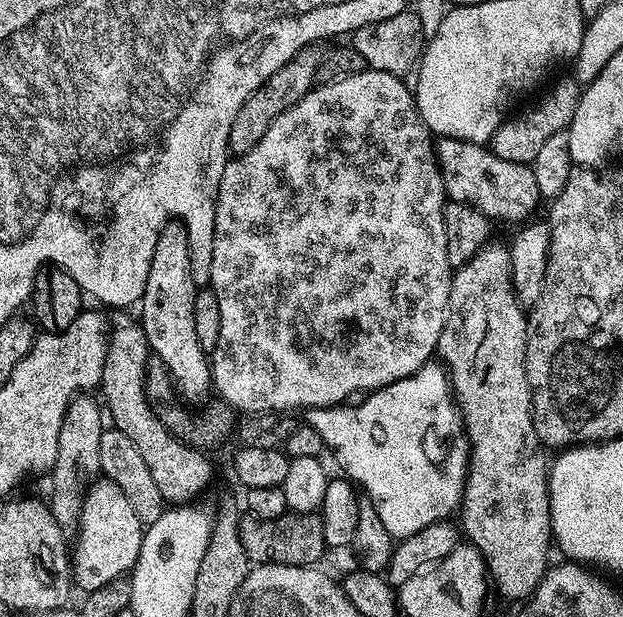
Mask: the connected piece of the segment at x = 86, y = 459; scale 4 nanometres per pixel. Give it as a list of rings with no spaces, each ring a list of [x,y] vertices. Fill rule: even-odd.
[[[81,394],[66,409],[62,429],[58,431],[58,457],[50,472],[52,492],[46,496],[46,502],[65,537],[77,534],[86,493],[93,480],[101,474],[98,444],[102,442],[102,433],[106,430],[106,415],[101,404],[97,400],[96,404],[92,398],[91,394]]]

